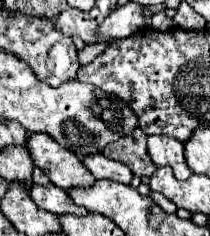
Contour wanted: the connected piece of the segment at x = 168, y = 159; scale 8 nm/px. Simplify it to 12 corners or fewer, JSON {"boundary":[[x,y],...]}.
{"boundary":[[149,136],[147,152],[155,166],[171,166],[177,180],[193,174],[183,142]]}

